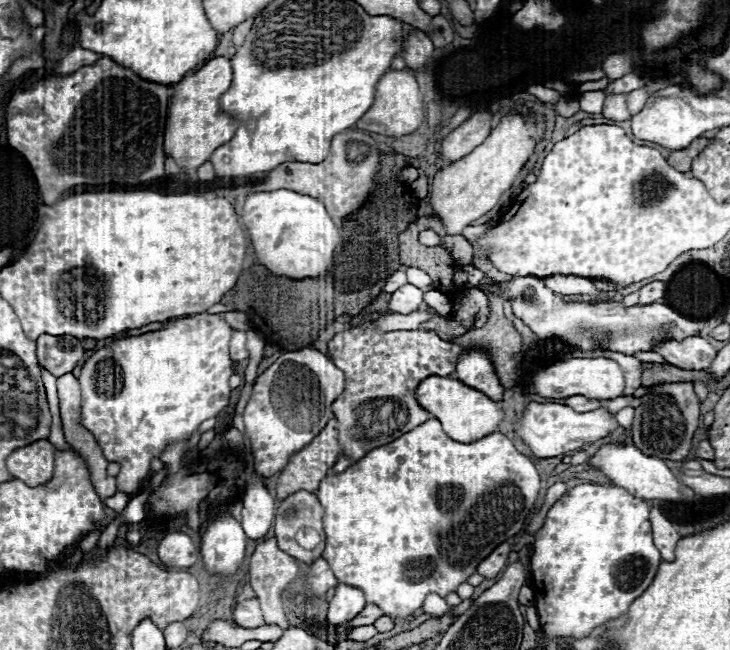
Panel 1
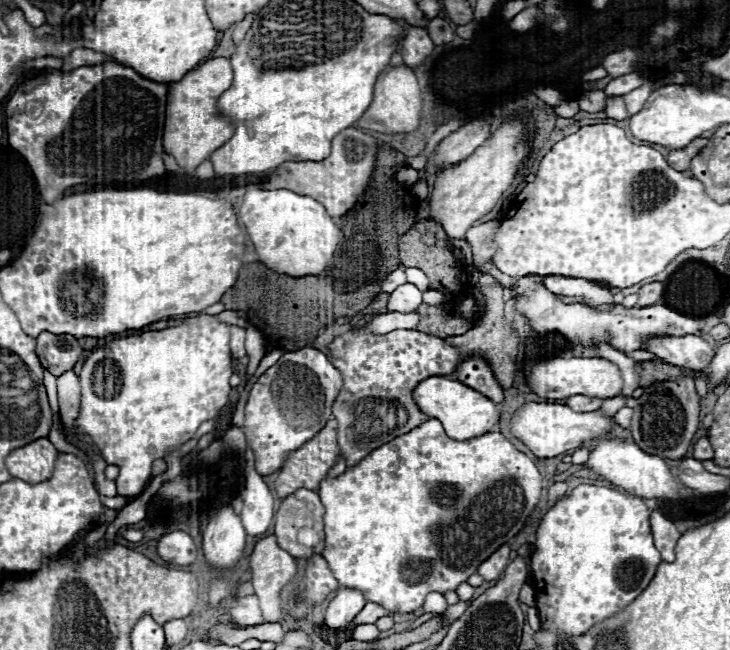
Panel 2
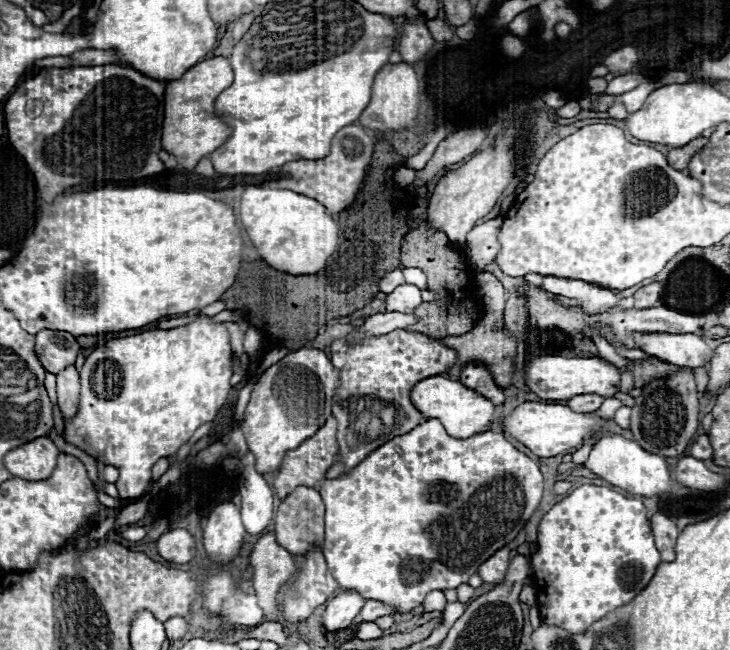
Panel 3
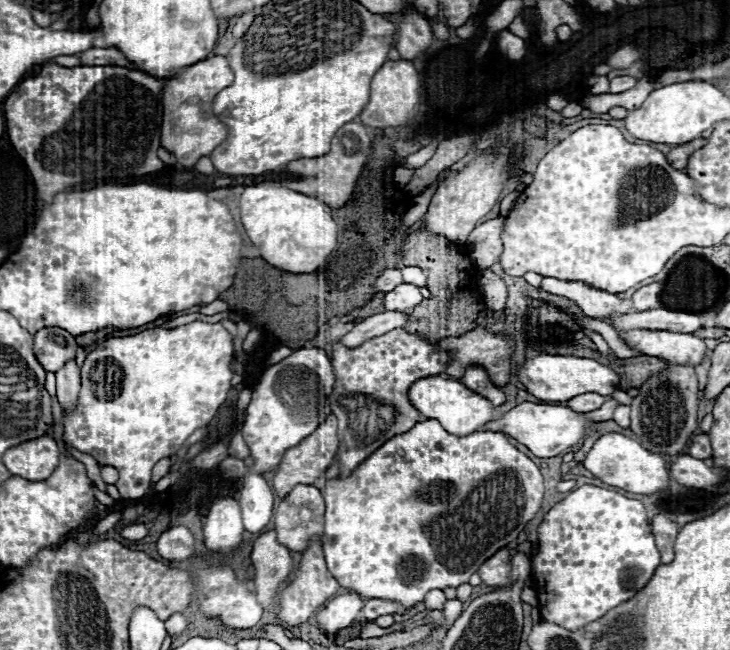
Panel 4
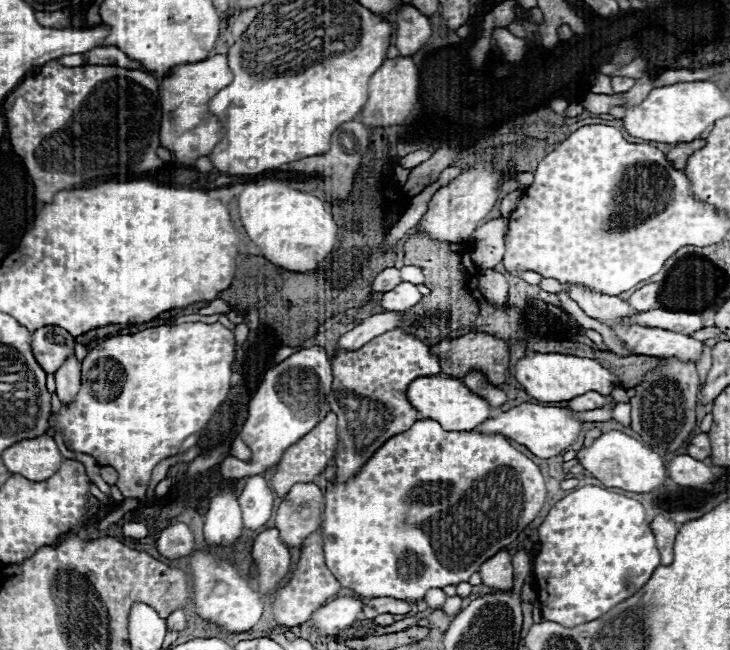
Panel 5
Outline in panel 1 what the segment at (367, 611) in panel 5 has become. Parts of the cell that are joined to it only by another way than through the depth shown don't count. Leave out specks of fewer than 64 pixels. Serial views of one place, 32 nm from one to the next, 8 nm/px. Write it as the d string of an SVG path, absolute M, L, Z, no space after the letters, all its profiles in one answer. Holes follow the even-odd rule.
M366 604L366 608L364 608L358 616L354 616L346 626L348 626L348 628L368 626L368 624L374 624L380 616L382 616L382 610L380 610L378 606L374 606L374 604Z

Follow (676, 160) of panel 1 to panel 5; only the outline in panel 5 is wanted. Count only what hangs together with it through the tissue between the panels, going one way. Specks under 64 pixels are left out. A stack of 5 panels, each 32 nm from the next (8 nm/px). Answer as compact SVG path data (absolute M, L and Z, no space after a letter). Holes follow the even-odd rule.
M696 138L696 140L692 140L692 142L678 144L676 148L672 148L672 150L666 154L666 158L672 162L672 166L674 166L676 170L682 170L682 168L686 166L688 156L690 156L692 152L696 152L698 148L702 148L704 144L706 144L706 140L704 140L704 138Z

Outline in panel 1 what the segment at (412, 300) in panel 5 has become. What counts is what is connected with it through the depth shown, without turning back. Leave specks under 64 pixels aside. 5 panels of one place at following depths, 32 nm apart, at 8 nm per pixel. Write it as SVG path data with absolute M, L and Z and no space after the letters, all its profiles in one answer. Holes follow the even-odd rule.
M406 284L406 286L398 288L398 290L392 294L390 312L412 314L412 312L420 310L420 306L422 306L422 302L424 302L422 296L424 296L422 290L418 290L418 288L412 286L412 284Z

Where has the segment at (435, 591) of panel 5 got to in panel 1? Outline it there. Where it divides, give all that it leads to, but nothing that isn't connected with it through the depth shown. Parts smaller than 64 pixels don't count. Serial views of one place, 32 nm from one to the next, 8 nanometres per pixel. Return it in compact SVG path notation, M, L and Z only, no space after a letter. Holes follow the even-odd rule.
M428 596L422 608L424 608L424 614L428 614L432 618L434 616L444 616L450 610L450 606L446 604L446 600L442 596Z

